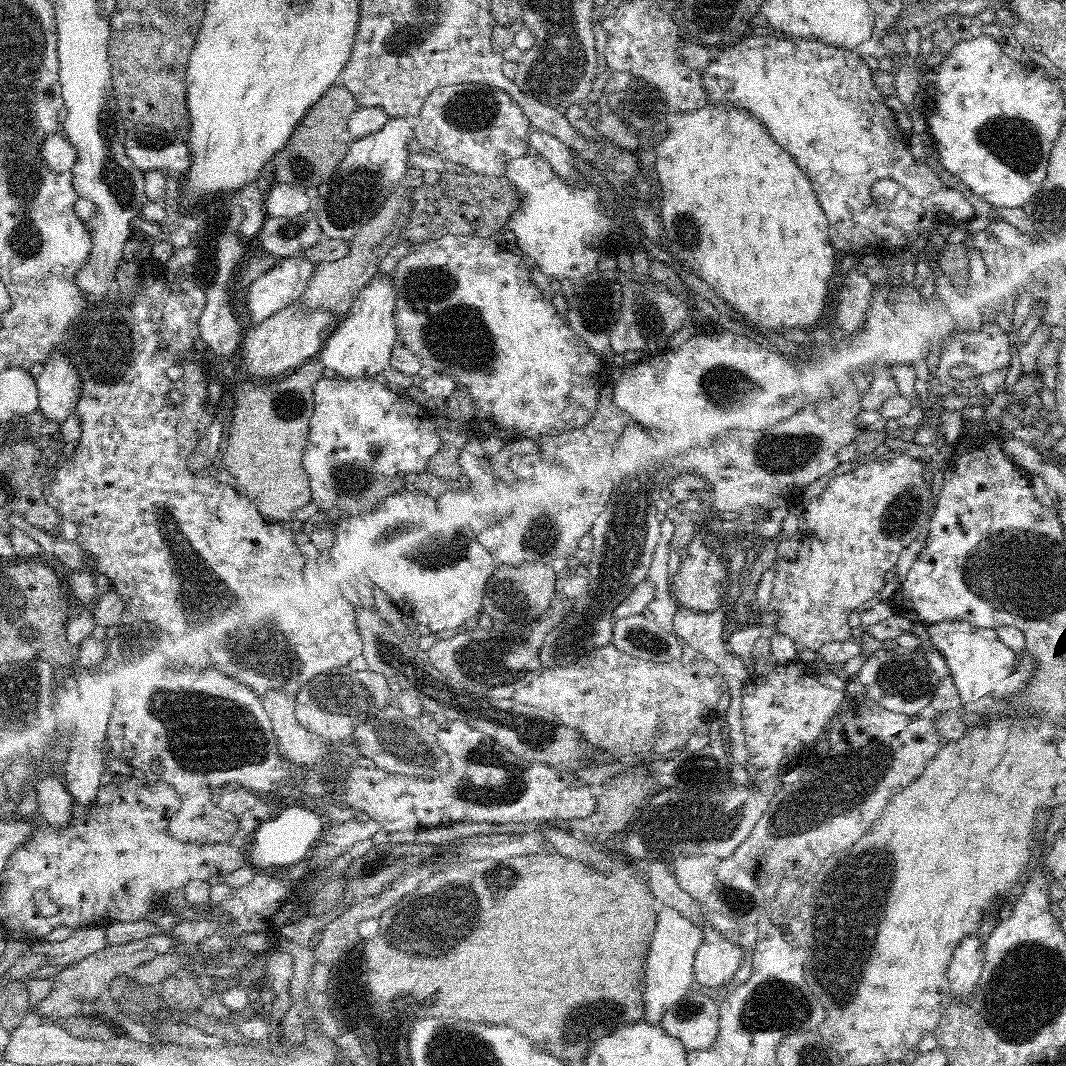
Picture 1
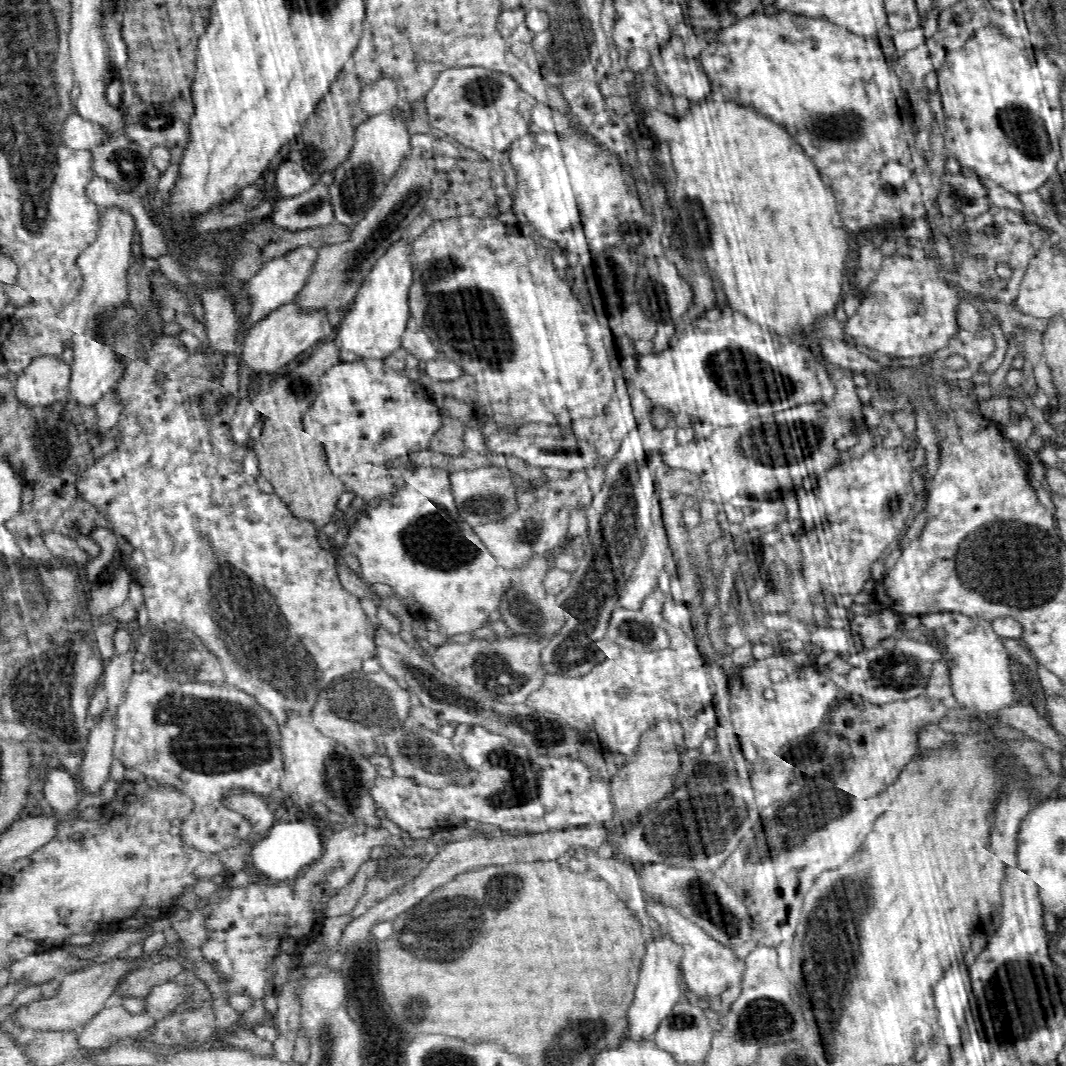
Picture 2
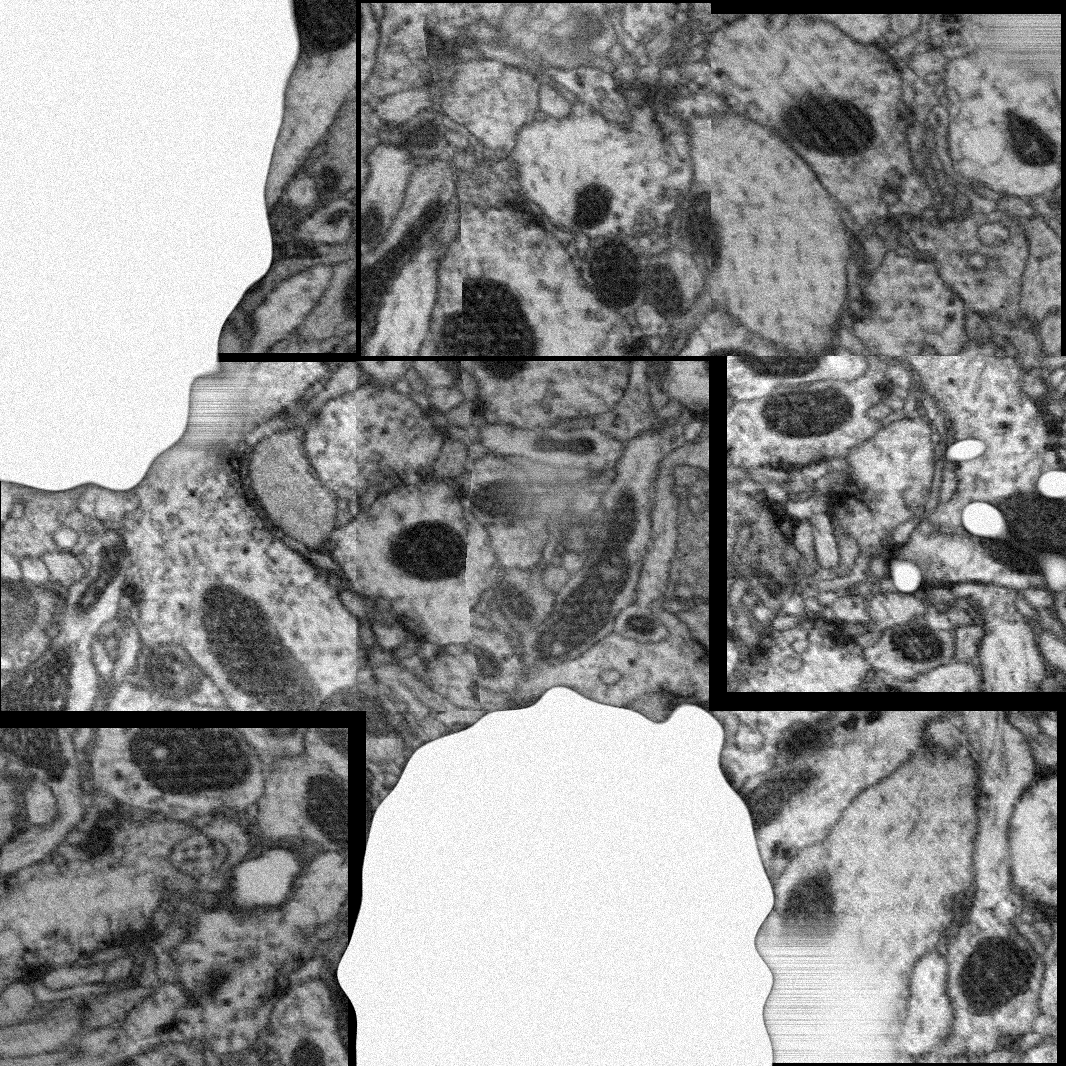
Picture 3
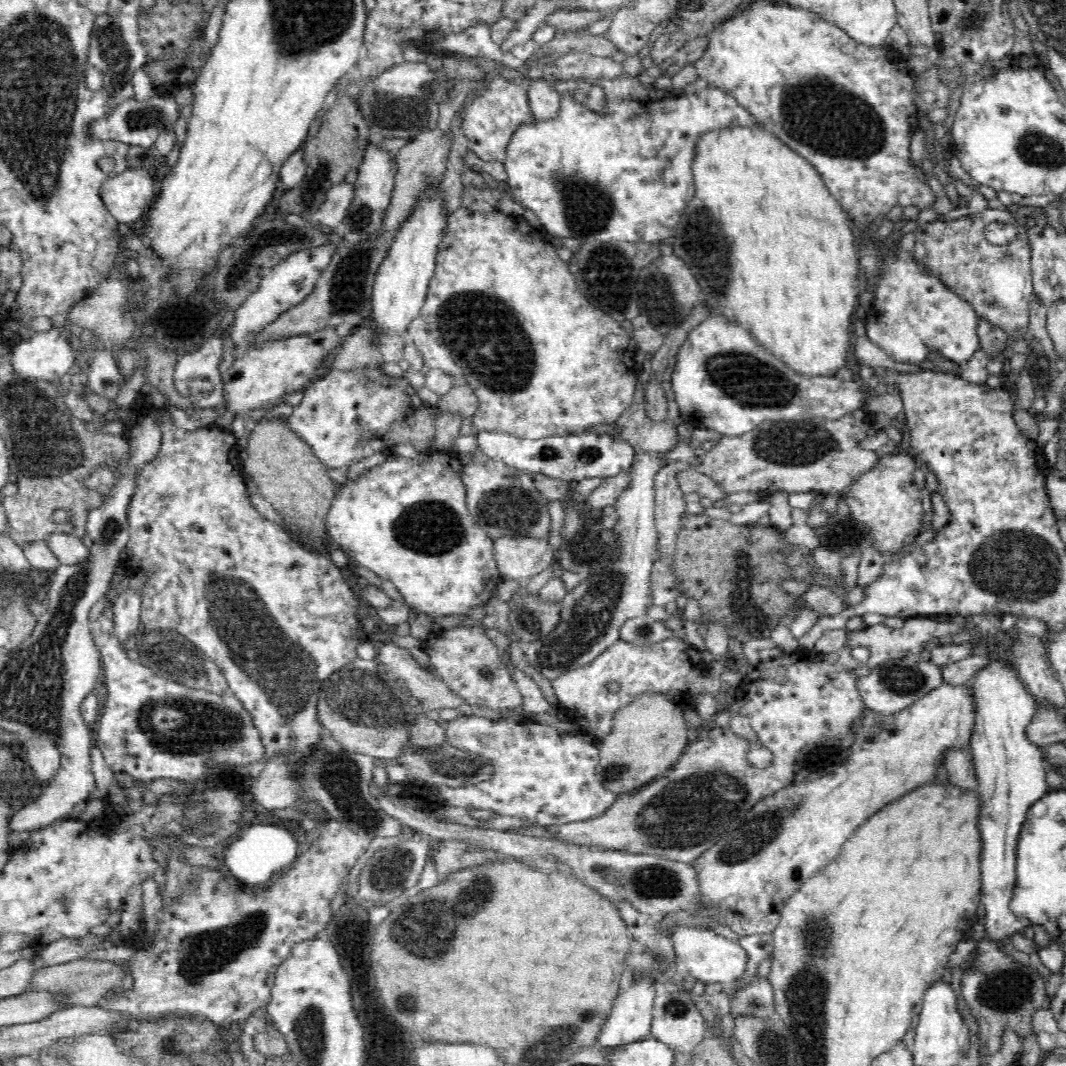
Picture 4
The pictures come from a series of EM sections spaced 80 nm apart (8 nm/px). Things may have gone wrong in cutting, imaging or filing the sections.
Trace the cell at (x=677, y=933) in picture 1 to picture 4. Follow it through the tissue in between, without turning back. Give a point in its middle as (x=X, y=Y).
(x=632, y=1017)

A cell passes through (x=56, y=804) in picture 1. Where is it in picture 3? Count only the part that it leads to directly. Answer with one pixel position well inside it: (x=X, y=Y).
(x=40, y=803)

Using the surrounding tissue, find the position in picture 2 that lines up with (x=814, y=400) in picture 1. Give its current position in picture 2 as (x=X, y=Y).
(x=807, y=395)

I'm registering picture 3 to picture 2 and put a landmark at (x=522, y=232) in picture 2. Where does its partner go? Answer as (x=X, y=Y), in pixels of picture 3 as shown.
(x=536, y=226)

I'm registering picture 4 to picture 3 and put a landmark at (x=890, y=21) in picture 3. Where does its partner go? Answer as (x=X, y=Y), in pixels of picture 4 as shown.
(x=898, y=22)

